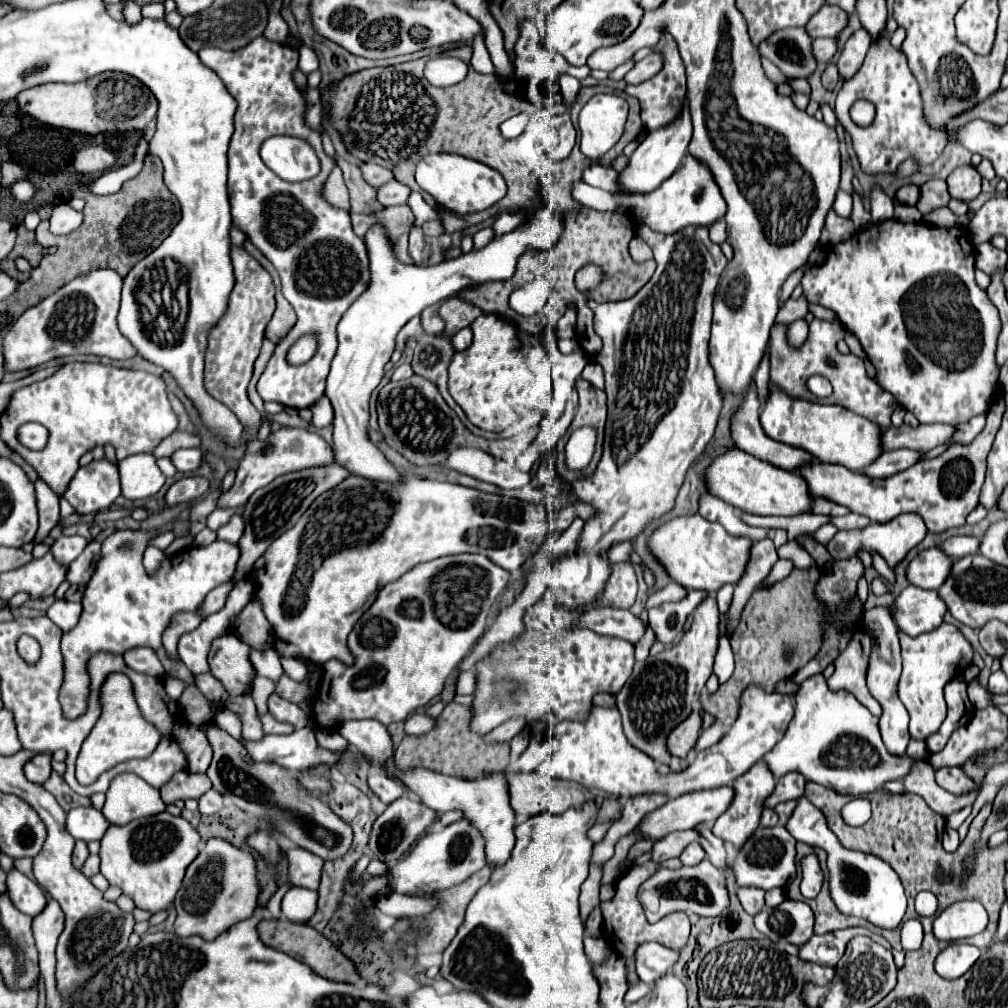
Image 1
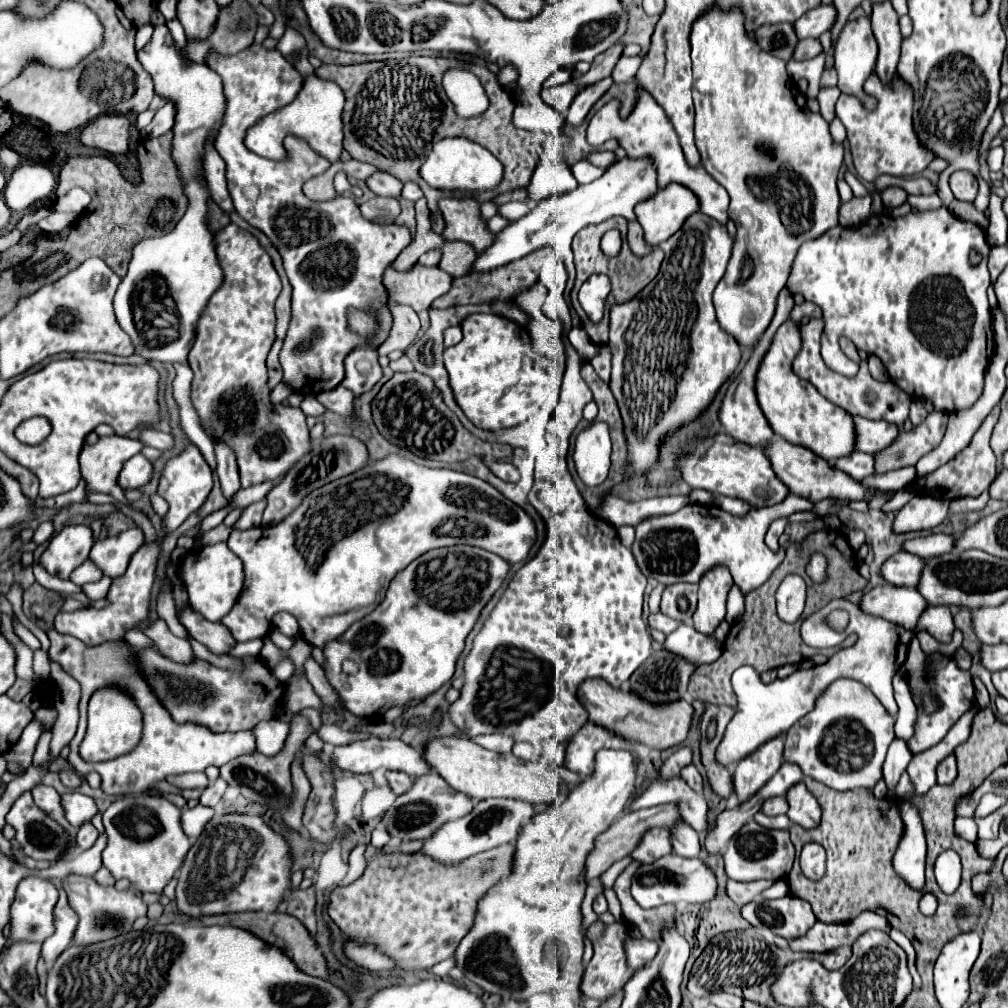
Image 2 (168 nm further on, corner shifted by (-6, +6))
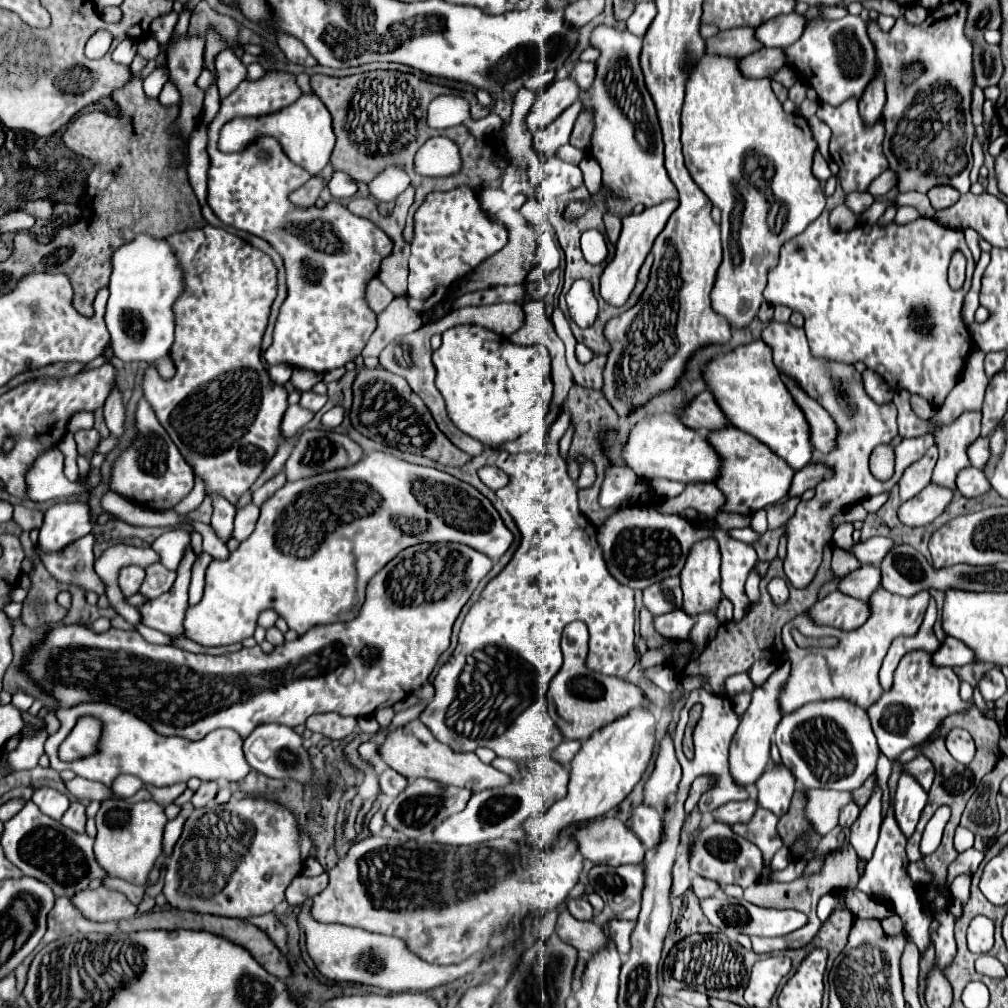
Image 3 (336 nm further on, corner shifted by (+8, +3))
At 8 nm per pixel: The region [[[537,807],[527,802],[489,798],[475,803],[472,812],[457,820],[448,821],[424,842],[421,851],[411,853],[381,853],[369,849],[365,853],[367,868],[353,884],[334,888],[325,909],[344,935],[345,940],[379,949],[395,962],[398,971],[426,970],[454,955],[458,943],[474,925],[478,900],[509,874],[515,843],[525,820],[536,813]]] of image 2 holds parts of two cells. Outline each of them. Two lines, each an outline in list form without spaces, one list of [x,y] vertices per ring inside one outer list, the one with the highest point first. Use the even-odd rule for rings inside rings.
[[[489,798],[475,803],[472,812],[457,820],[448,821],[432,834],[430,840],[424,842],[421,854],[443,865],[460,864],[468,857],[478,855],[502,844],[516,843],[520,828],[525,820],[536,813],[537,807],[527,802]]]
[[[513,843],[502,844],[455,865],[437,864],[423,856],[421,851],[414,854],[385,854],[377,849],[369,849],[365,853],[367,868],[364,875],[353,884],[344,883],[334,888],[325,909],[329,918],[340,928],[345,940],[374,946],[395,962],[398,971],[402,968],[430,973],[432,966],[453,957],[458,943],[474,925],[478,900],[511,871],[514,849]]]

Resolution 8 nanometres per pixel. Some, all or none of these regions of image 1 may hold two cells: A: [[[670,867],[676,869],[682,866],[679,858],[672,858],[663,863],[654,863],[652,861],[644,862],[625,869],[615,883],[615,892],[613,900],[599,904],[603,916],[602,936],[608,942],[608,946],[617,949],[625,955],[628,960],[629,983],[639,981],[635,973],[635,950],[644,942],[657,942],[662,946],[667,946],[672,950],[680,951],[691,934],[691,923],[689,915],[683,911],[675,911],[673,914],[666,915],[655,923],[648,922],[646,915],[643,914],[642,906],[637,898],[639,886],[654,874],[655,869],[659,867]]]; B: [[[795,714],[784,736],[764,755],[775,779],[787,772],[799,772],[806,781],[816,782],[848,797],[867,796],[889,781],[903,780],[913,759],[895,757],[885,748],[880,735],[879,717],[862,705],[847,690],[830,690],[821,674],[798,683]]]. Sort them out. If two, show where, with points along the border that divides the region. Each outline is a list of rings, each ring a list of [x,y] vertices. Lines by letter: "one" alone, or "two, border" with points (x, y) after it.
A: one
B: one

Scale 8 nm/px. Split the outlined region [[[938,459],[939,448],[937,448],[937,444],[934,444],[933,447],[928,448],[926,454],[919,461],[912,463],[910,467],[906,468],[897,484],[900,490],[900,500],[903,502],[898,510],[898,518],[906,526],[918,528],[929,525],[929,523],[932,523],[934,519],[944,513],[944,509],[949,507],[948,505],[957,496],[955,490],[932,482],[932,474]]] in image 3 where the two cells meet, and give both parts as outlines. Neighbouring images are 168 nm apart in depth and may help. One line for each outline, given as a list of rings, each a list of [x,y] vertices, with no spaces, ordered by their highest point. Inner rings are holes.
[[[937,444],[928,448],[919,461],[906,468],[897,486],[899,487],[900,500],[902,502],[912,499],[922,489],[932,482],[932,474],[939,459]]]
[[[931,482],[918,495],[901,504],[898,518],[909,527],[923,527],[944,513],[957,493],[953,489]]]

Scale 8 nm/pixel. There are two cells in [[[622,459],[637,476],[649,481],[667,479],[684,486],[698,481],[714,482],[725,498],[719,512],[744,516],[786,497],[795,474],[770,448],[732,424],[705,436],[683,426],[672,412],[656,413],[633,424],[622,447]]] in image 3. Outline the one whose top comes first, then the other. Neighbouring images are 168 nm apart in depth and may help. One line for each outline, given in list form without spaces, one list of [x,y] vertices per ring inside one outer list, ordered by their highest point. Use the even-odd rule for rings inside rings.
[[[672,412],[656,413],[636,422],[622,447],[622,459],[637,476],[646,480],[667,479],[684,486],[693,482],[714,482],[721,470],[721,459],[706,436],[683,426]]]
[[[732,424],[723,430],[707,433],[706,439],[721,459],[721,470],[718,470],[718,477],[714,480],[725,498],[719,512],[751,516],[752,513],[786,497],[795,472],[758,439],[752,438]]]

